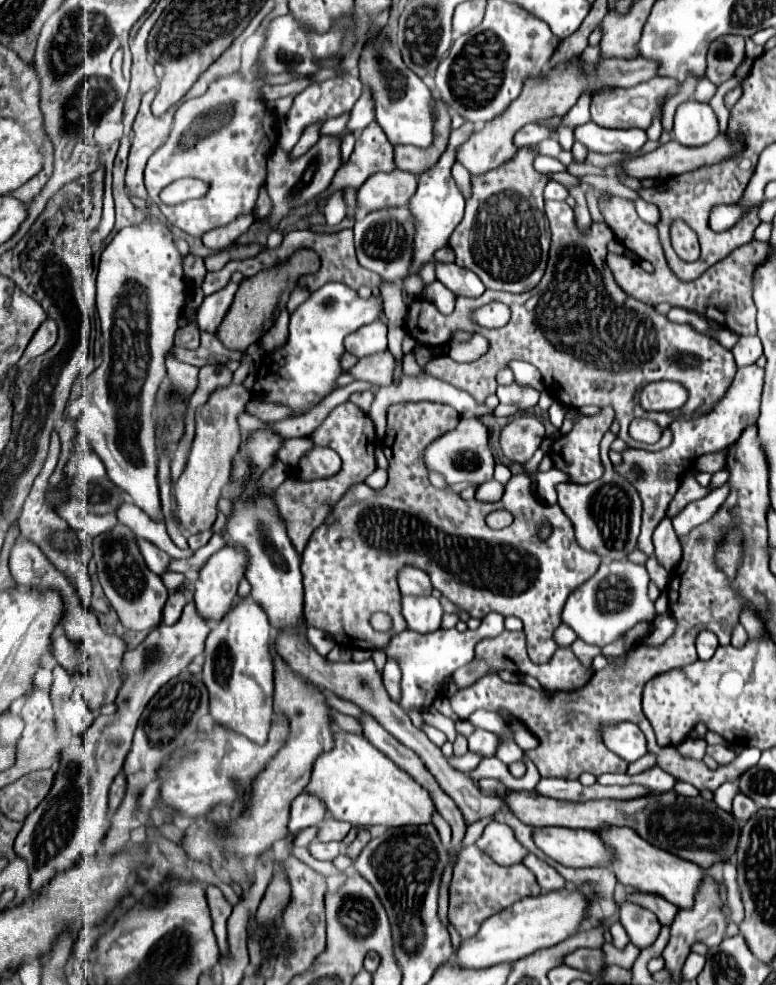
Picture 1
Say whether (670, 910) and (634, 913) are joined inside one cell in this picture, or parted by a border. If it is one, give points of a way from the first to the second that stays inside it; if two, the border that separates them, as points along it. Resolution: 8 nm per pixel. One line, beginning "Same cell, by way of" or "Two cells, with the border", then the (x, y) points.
Two cells, with the border (626, 895), (627, 899), (631, 902), (636, 902), (652, 910), (658, 917), (658, 922), (660, 922), (661, 926)

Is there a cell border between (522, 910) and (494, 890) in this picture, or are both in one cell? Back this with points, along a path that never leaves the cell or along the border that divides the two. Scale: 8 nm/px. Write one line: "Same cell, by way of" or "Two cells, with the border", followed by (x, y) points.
Two cells, with the border (480, 929), (482, 922), (485, 922), (487, 917), (505, 910), (508, 906), (515, 904), (526, 896), (538, 896), (538, 894), (543, 893)

